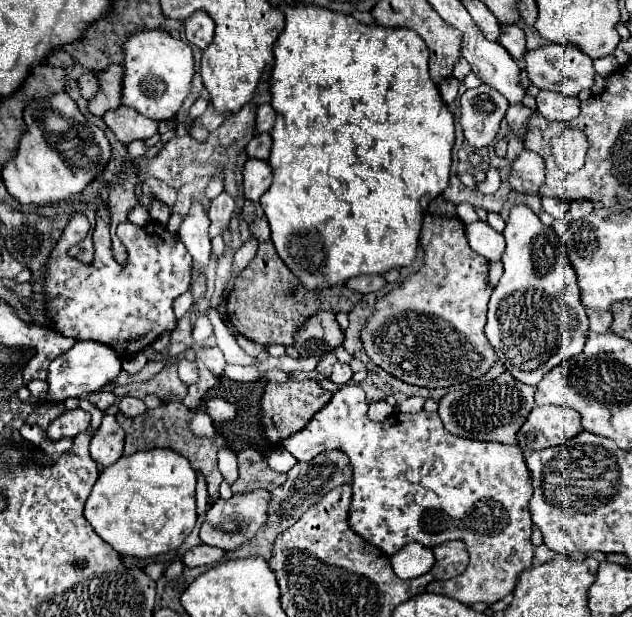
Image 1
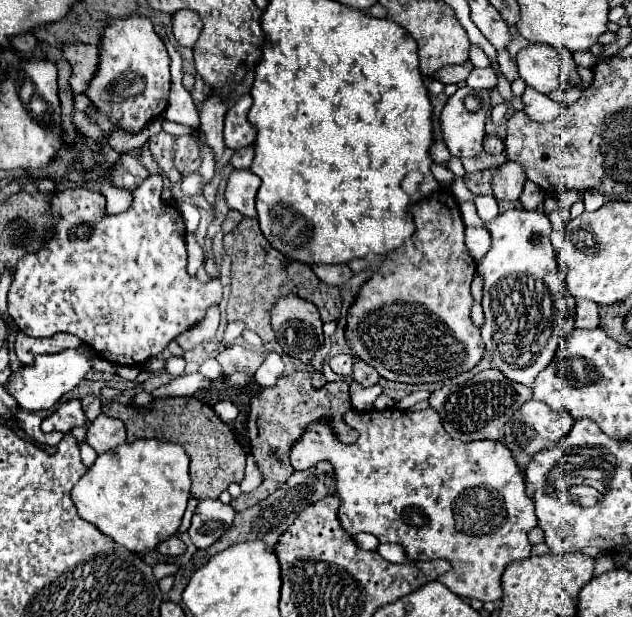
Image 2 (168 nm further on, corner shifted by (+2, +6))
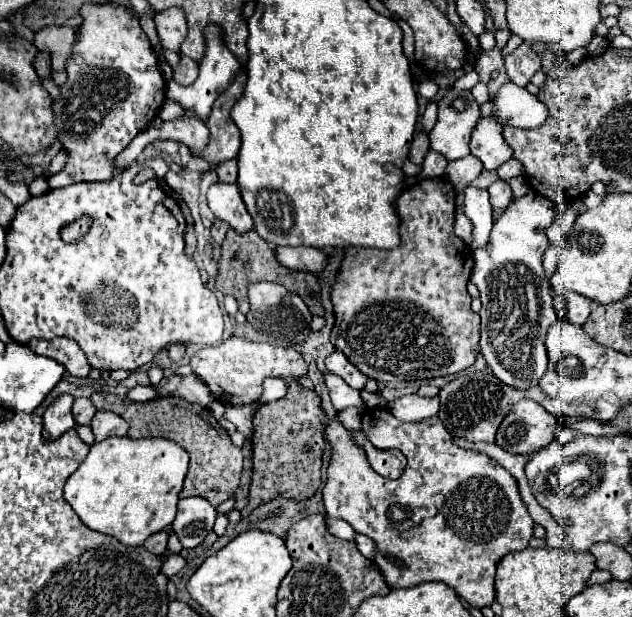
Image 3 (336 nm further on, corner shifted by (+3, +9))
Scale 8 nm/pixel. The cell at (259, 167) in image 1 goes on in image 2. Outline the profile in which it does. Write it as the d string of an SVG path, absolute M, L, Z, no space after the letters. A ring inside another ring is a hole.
M235 169L225 187L225 201L229 209L239 211L243 217L257 217L255 215L255 195L259 189L259 177L249 175L247 169Z

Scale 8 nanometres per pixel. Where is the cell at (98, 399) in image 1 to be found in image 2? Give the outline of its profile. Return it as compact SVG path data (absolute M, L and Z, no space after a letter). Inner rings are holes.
M87 395L81 399L81 407L87 415L87 423L91 423L97 415L101 415L101 401L95 395Z

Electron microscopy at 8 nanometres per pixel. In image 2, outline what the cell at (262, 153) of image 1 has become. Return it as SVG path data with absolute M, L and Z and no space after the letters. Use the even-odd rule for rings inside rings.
M243 147L233 153L229 163L233 169L249 169L251 161L253 161L253 147Z

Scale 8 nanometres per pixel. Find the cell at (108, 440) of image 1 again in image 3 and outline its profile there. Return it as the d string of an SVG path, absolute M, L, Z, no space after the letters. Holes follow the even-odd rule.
M96 412L90 426L96 436L96 442L102 442L108 436L126 436L128 432L128 424L114 412Z

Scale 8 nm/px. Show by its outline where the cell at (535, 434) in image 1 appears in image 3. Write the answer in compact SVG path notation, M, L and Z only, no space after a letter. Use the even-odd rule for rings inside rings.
M520 400L496 432L496 444L512 454L532 454L548 446L560 424L558 418L534 400Z

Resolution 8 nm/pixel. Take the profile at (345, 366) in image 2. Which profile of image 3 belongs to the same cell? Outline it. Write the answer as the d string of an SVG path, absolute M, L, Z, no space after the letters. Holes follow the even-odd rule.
M340 350L332 352L326 358L326 370L332 372L332 374L336 374L336 376L340 376L346 384L350 384L356 390L362 390L364 384L366 384L366 380L368 380Z

